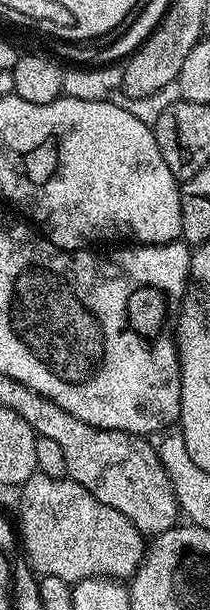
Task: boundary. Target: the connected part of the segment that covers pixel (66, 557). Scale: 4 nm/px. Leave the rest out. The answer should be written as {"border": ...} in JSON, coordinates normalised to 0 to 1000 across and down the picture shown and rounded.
{"border":[[[200,775],[148,777],[114,795],[90,798],[95,856],[86,854],[86,889],[129,921],[190,944],[281,944],[348,957],[414,948],[548,948],[557,951],[624,949],[629,943],[686,920],[695,907],[695,882],[671,875],[581,839],[486,826],[390,793],[338,784],[262,784]]]}

